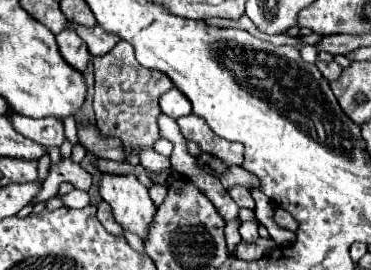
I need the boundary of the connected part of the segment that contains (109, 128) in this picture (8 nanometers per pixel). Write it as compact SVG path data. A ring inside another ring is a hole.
M119 42L109 54L93 58L93 68L95 68L93 108L101 134L119 138L127 150L131 144L137 150L139 146L153 146L153 142L159 138L157 128L157 116L161 114L159 96L173 86L169 76L157 70L143 68L135 60L133 46L129 46L127 42Z

